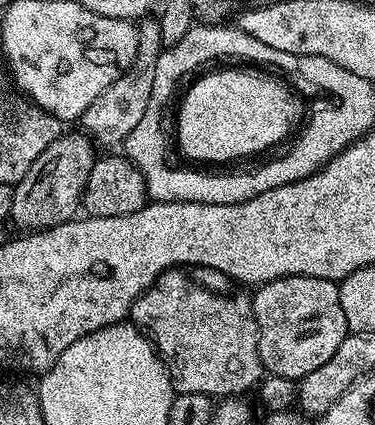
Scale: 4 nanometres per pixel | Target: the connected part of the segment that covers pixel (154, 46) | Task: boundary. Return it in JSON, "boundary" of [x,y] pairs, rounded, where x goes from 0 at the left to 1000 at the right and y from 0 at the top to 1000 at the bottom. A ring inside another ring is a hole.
{"boundary":[[[381,45],[365,59],[365,68],[368,134],[357,139],[357,158],[333,179],[323,179],[317,188],[304,193],[299,202],[288,202],[288,212],[277,212],[277,221],[267,221],[267,231],[256,231],[256,240],[245,240],[245,249],[235,249],[235,259],[224,259],[219,271],[216,308],[253,341],[333,341],[341,315],[352,315],[352,306],[363,306],[373,278],[384,278],[384,268],[395,259],[395,240],[405,231],[411,151],[421,144],[421,129],[429,127],[437,106],[419,45]]]}

